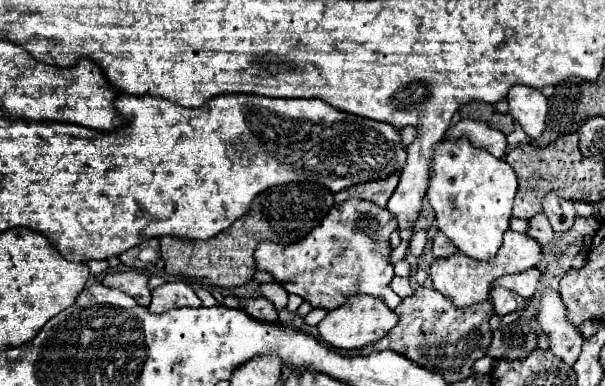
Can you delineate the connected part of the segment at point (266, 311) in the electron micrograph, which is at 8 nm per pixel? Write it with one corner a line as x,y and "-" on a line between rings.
246,298
244,302
244,312
248,312
252,318
258,320
278,320
278,312
274,304
268,298

